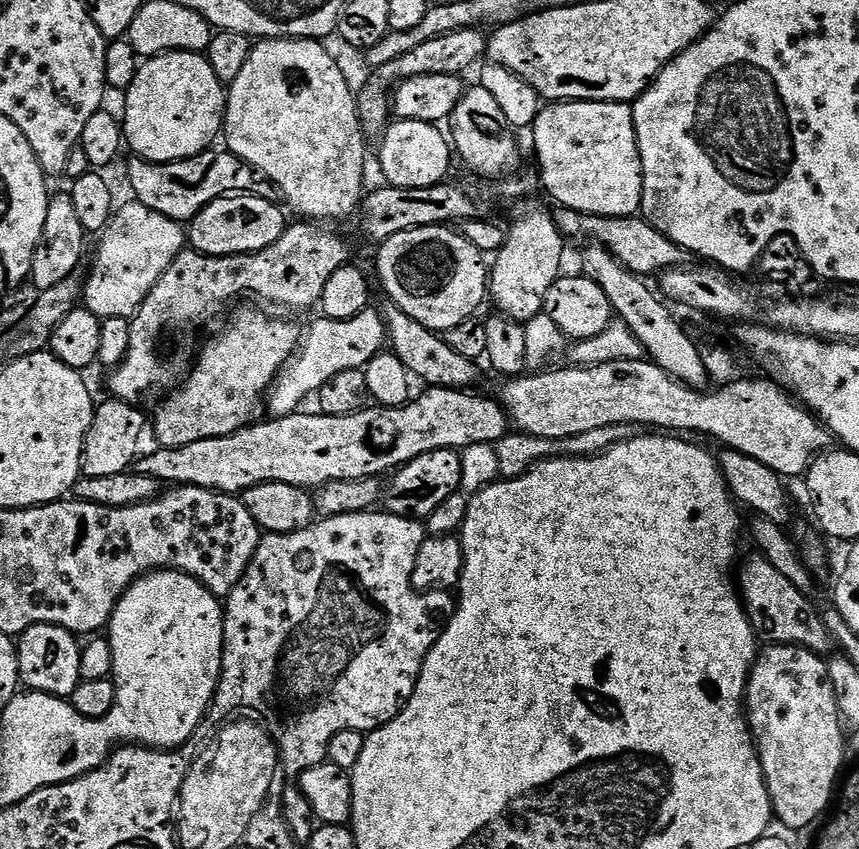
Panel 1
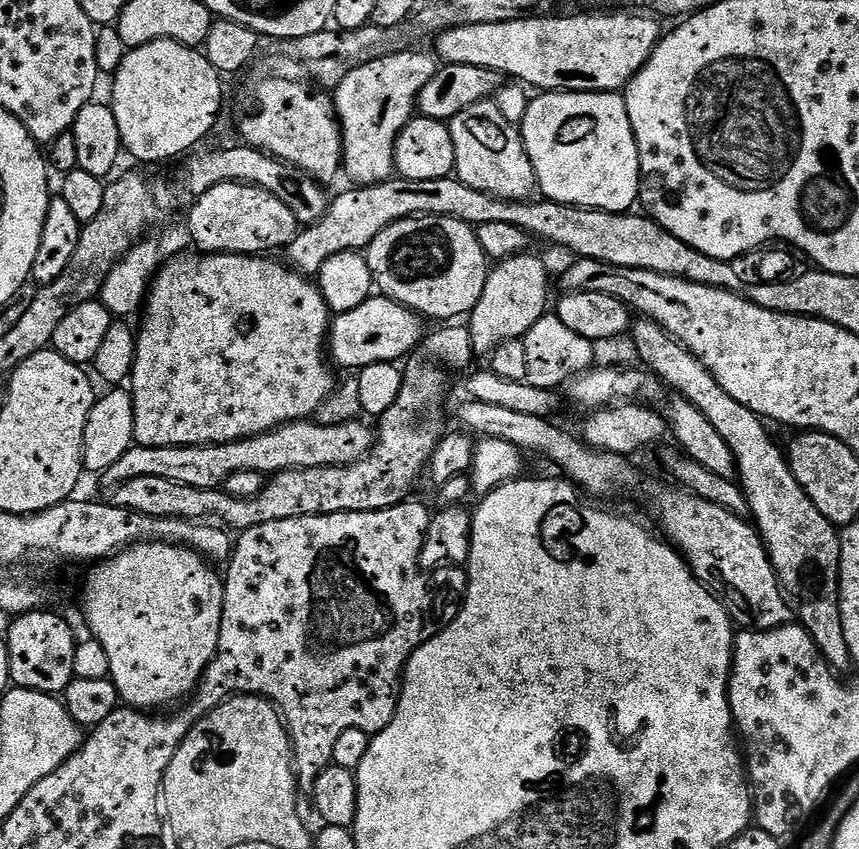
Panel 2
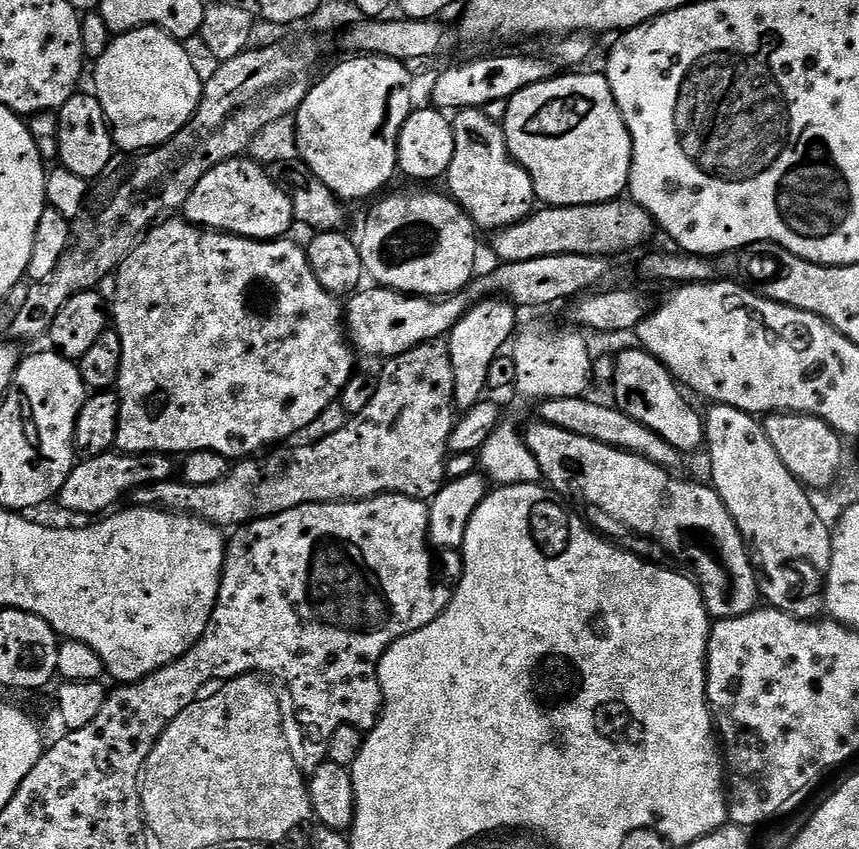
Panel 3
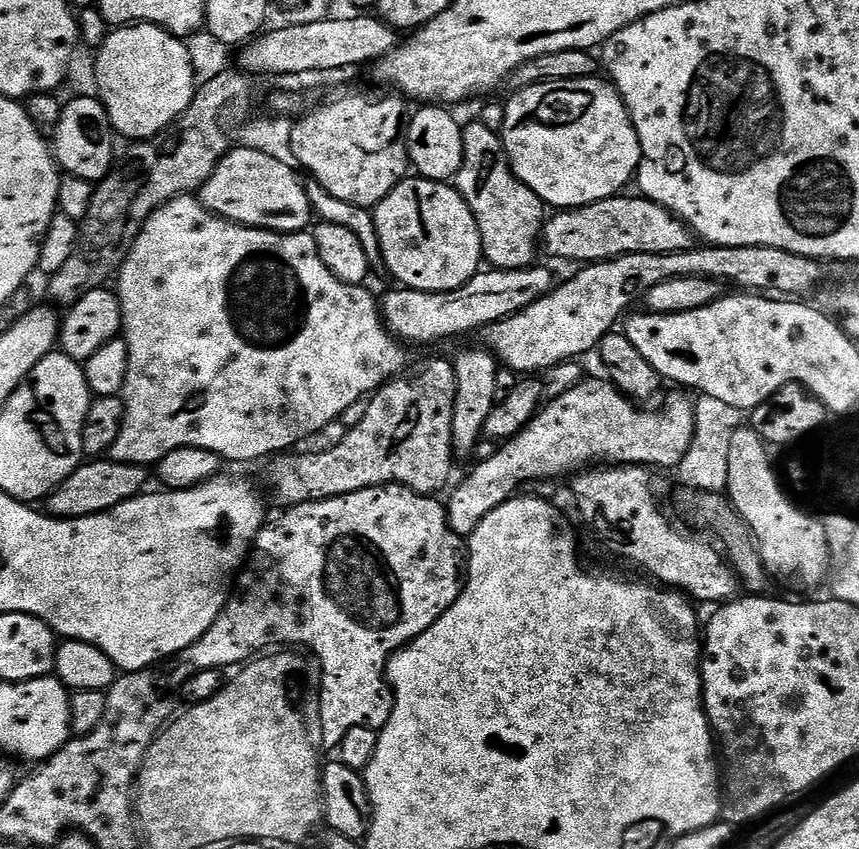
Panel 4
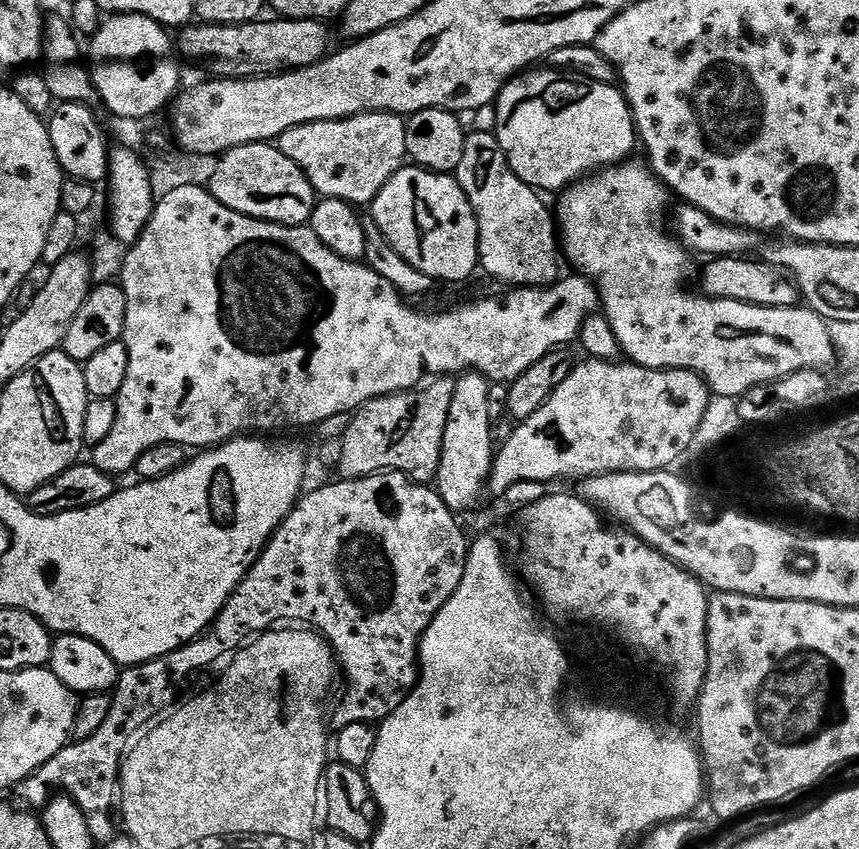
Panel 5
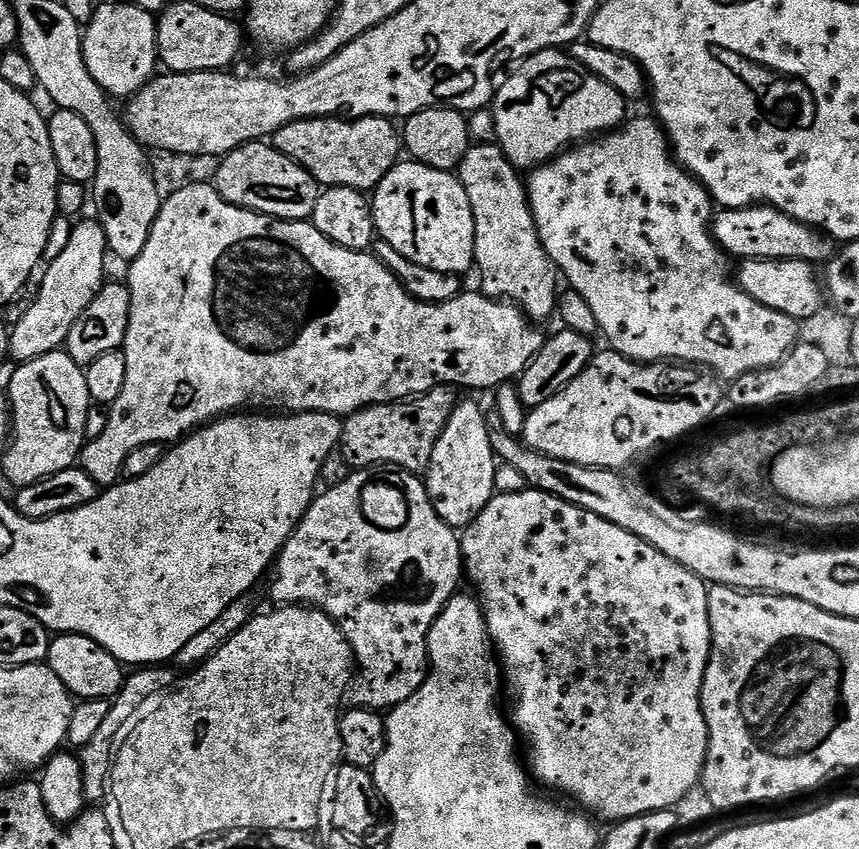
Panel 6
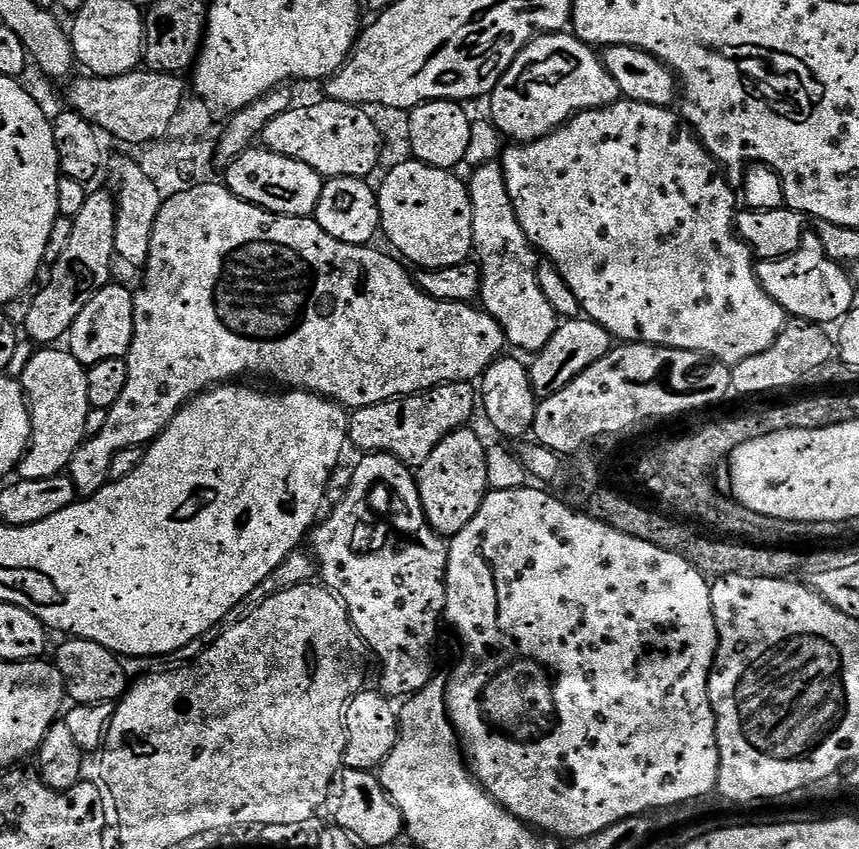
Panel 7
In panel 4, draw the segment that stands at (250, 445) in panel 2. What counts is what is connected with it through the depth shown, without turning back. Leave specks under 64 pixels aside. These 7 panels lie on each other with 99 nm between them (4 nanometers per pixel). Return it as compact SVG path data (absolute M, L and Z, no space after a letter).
M96 458L91 462L81 463L80 467L70 474L62 483L46 497L47 515L57 520L73 520L83 516L93 516L99 512L110 510L130 498L141 495L145 491L150 472L143 464L119 464L111 458Z

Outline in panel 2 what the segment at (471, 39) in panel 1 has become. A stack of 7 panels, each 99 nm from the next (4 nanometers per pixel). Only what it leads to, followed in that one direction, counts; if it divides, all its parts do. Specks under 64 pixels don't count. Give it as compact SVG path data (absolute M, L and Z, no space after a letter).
M409 50L390 54L390 58L378 58L378 62L366 62L366 66L358 66L358 70L350 70L346 78L334 89L336 119L340 121L340 136L344 140L344 158L342 172L352 179L356 186L380 184L393 175L396 167L396 140L400 132L413 119L418 108L420 91L430 78L438 71L438 60L431 51Z

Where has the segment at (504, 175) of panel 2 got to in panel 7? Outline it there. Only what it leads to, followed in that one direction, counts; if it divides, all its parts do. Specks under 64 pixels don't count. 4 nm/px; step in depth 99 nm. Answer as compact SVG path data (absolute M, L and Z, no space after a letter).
M499 163L478 166L470 175L466 183L472 203L472 247L480 269L479 303L498 322L511 347L513 344L527 354L538 353L554 338L558 323L554 306L546 302L536 277L538 252L518 222L503 167Z

